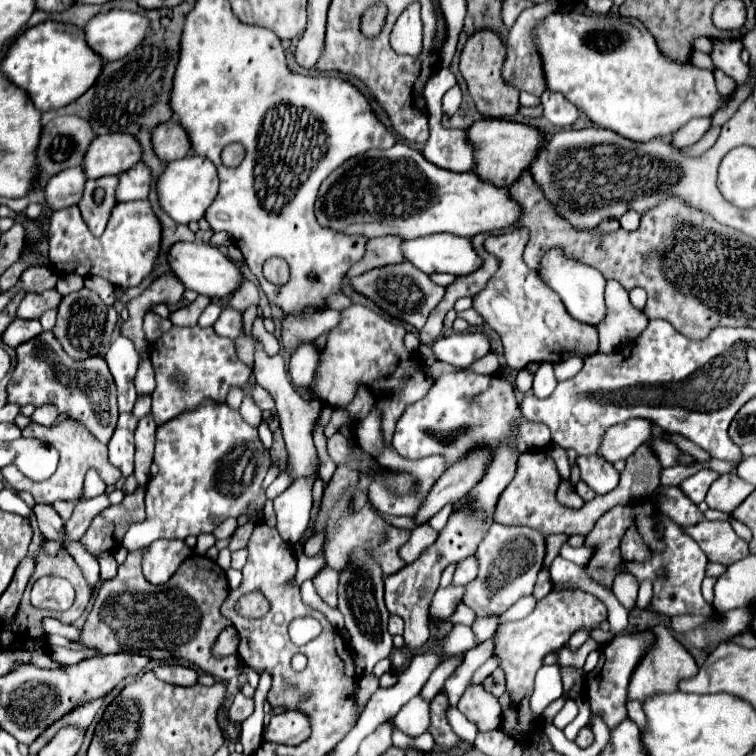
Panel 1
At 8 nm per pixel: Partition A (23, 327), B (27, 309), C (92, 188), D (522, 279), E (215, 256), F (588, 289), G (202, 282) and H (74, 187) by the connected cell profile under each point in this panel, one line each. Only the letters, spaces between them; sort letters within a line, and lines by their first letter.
A
B
C
D
E G
F
H

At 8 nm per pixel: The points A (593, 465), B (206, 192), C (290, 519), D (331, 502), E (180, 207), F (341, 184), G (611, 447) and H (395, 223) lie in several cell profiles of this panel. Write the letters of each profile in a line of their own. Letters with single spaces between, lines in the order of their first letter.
A
B E
C
D
F H
G

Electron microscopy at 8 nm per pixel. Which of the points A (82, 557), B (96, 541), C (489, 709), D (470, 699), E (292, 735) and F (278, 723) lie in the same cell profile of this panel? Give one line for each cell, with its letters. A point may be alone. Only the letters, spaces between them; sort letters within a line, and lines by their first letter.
A
B
C D
E F

